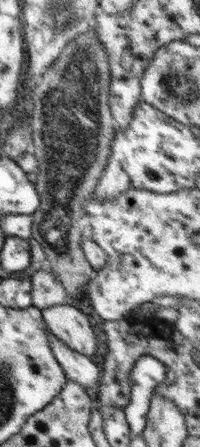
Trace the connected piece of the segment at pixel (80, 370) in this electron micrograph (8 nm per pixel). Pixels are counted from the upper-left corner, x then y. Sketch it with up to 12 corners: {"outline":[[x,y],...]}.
{"outline":[[47,331],[53,355],[68,380],[99,386],[100,364],[67,347]]}

